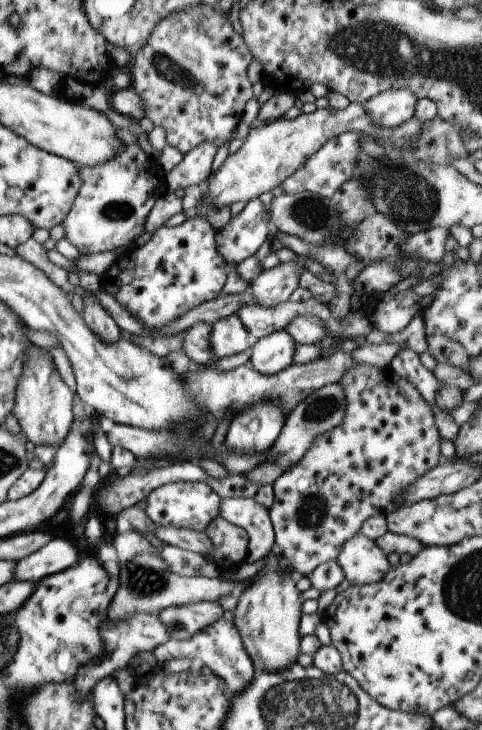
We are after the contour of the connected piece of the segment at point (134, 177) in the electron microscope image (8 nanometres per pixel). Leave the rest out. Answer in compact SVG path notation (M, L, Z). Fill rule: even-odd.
M125 145L114 159L95 167L78 167L81 185L70 212L61 222L64 236L76 246L79 254L106 252L130 245L144 232L144 225L154 203L166 193L165 172L158 159L148 156L140 146Z

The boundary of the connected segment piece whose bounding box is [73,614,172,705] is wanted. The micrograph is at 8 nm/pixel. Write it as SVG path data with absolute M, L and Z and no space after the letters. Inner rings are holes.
M134 615L130 617L130 626L128 622L122 622L118 626L112 626L110 622L104 622L100 627L100 632L105 648L105 657L86 667L80 667L75 674L73 685L75 686L75 702L80 705L88 697L92 687L102 679L110 676L116 668L128 668L129 660L139 652L152 653L160 644L167 643L171 638L168 627L161 618L154 615Z

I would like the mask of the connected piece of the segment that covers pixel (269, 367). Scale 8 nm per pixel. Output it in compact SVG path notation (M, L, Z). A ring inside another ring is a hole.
M282 329L253 341L249 365L260 374L275 375L293 363L297 342Z

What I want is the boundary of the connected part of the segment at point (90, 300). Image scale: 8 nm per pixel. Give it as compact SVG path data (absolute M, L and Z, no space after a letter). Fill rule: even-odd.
M84 297L83 319L90 330L105 345L113 345L122 334L122 330L94 297Z

